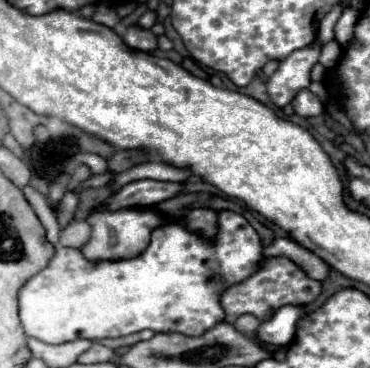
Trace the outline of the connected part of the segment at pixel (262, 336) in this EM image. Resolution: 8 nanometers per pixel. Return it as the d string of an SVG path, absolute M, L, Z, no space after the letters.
M281 307L277 309L267 321L263 321L259 325L259 329L255 331L257 339L261 343L269 343L269 345L289 345L295 337L295 327L297 321L303 317L303 309L301 307Z

